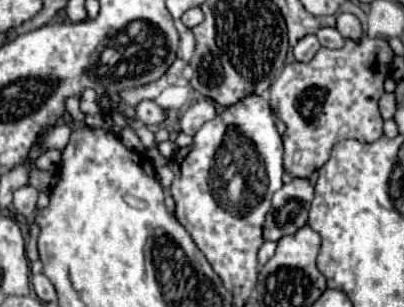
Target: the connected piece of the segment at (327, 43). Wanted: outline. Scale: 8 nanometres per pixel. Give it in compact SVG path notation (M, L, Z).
M322 27L318 29L316 37L322 47L342 47L344 45L344 37L336 31L336 27Z

